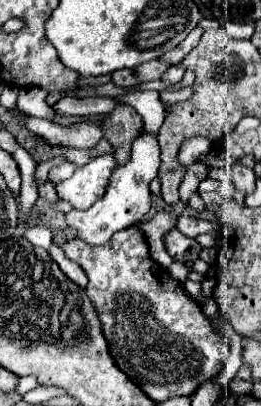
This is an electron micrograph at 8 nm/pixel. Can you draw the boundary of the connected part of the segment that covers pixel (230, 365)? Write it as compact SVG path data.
M233 331L229 335L230 338L230 353L226 359L223 369L214 378L216 383L221 388L227 388L232 379L236 376L242 363L242 337L237 332Z

